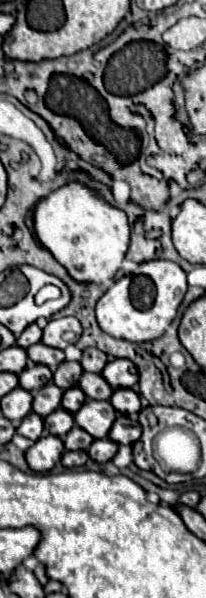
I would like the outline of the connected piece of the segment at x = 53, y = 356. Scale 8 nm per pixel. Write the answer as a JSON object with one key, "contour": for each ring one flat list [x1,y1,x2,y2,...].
{"contour":[[41,342,29,346,29,348,27,348,27,356,29,356,31,362,35,362,35,364,45,364,45,366,49,366,53,372,55,372,57,366,65,360,63,350,45,346,45,344,41,344]]}

